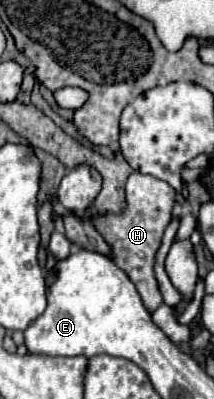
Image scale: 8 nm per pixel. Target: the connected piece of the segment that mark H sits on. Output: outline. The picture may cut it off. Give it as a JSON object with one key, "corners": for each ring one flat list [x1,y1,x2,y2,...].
{"corners":[[133,171,127,179,127,209,121,215,93,217,95,229,111,247,111,257,115,265,123,269,127,277,133,281,133,285,137,287,149,311,155,311,163,303,163,297,157,289,157,279,153,273,153,261,155,261,155,251,159,249,163,231,171,221,173,205,175,205,175,191,165,181]]}

